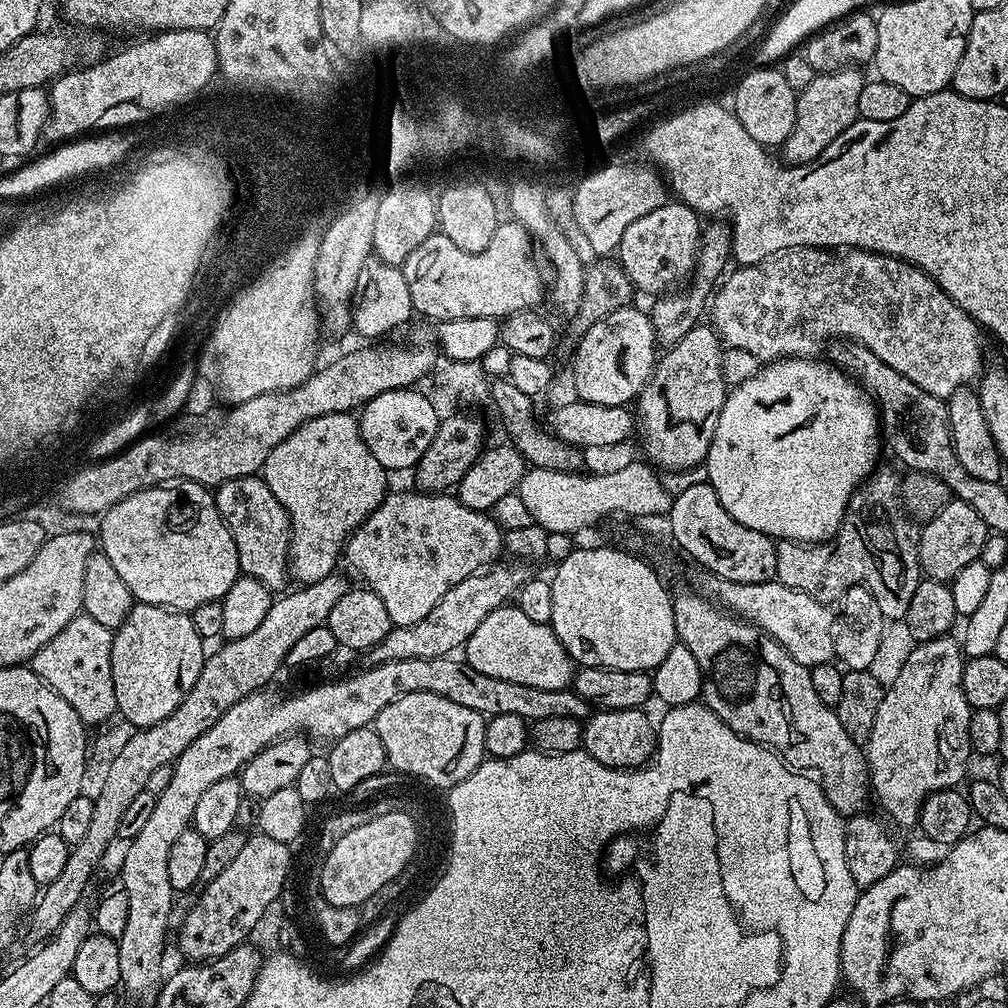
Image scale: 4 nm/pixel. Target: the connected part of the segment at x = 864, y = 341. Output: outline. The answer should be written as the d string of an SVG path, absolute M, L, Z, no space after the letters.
M791 248L735 270L737 272L729 271L723 277L711 297L710 327L727 347L750 350L761 362L816 358L829 342L853 340L872 350L898 374L944 401L959 388L969 387L982 371L980 325L915 264L861 248L841 252L827 248Z

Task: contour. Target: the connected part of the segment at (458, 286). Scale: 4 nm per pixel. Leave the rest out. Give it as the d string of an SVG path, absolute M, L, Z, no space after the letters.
M501 222L496 227L490 246L481 252L467 252L454 246L450 238L437 230L422 246L410 253L403 262L406 287L410 289L410 302L413 313L429 316L432 322L462 318L507 318L518 311L535 309L539 300L546 296L546 280L540 277L540 268L532 257L534 241L522 225L515 222Z

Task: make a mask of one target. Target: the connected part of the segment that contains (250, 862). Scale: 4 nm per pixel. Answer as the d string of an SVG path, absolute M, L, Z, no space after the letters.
M261 834L249 835L245 839L242 851L234 857L234 862L218 874L209 884L199 889L200 897L185 911L184 920L178 926L180 932L180 952L188 962L207 962L216 960L222 954L234 950L249 939L248 935L257 930L266 908L280 896L283 882L286 881L287 872L291 870L293 849L287 844L274 841Z

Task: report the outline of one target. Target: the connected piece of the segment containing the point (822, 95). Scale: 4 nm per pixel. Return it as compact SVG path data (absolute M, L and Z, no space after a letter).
M859 67L843 68L840 72L821 72L806 86L806 90L799 92L796 98L796 117L794 130L784 139L782 151L783 159L789 164L805 164L817 160L854 121L858 118L858 94L862 94L862 86L866 83Z

